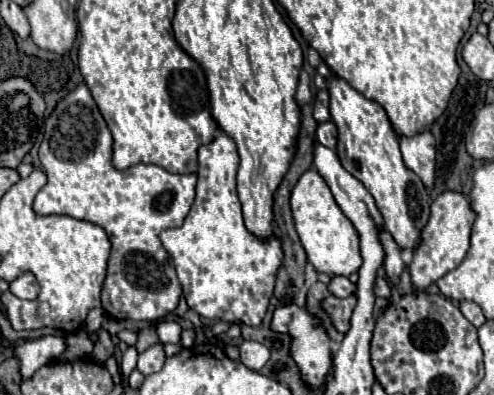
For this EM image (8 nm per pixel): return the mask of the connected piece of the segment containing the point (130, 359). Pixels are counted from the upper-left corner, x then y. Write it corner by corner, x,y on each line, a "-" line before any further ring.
135,345
127,347
127,351
123,353
123,359
121,359
121,373
123,373
125,377
129,377
131,369
135,369
135,365
137,365
137,357
139,357
139,353
137,353

